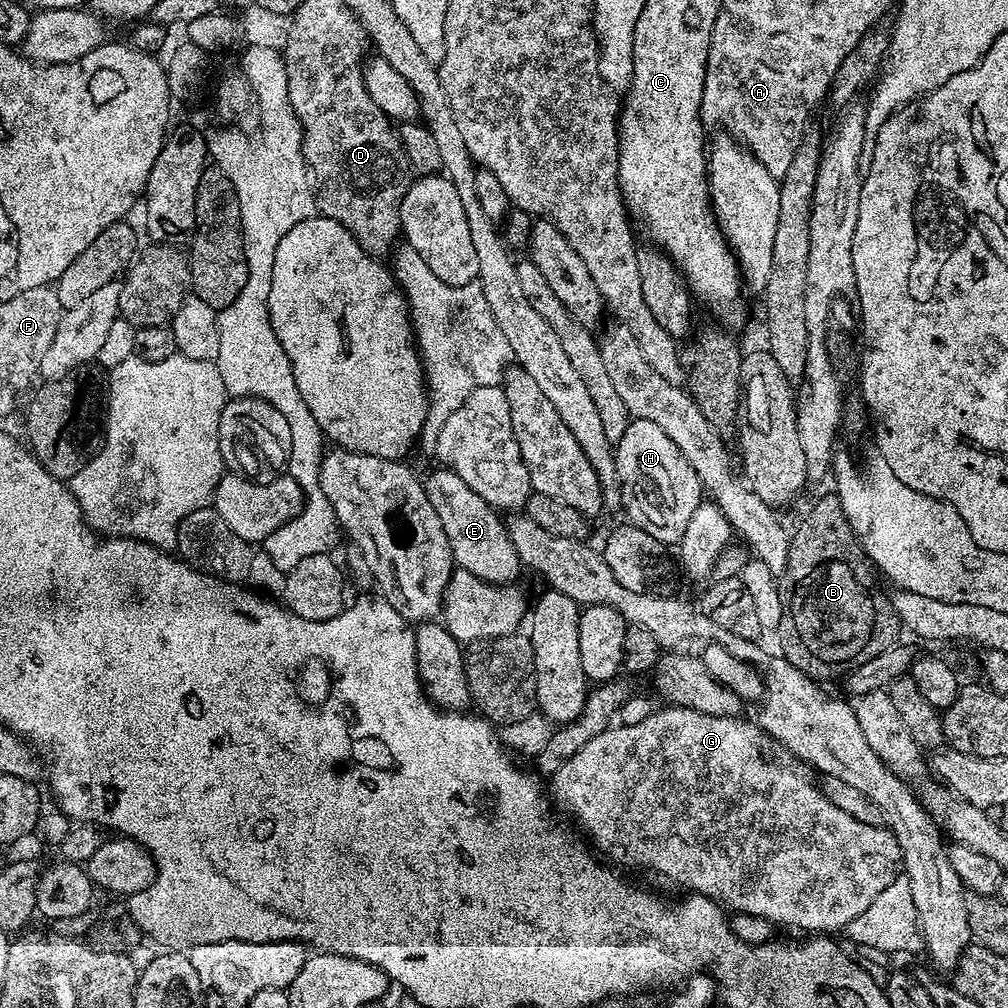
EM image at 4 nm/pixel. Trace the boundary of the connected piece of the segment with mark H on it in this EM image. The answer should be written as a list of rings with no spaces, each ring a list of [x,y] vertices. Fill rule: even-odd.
[[[635,418],[629,419],[626,434],[614,445],[616,454],[616,478],[620,482],[620,504],[628,511],[627,519],[631,523],[667,546],[679,545],[680,539],[686,534],[686,526],[694,515],[694,510],[702,502],[702,489],[698,474],[694,474],[694,466],[682,458],[682,450],[670,442],[669,436],[654,422],[646,422]]]

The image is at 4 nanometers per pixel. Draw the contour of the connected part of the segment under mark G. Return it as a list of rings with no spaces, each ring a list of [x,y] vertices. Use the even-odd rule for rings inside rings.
[[[679,706],[663,707],[664,708],[657,707],[642,722],[638,722],[638,726],[626,726],[625,724],[610,726],[605,732],[598,734],[598,738],[592,738],[590,742],[586,742],[586,746],[582,746],[582,750],[578,750],[578,754],[574,754],[574,758],[570,758],[570,762],[566,762],[566,766],[562,766],[562,770],[558,770],[550,778],[550,796],[554,801],[555,807],[560,810],[565,808],[565,810],[569,812],[567,815],[574,821],[575,827],[587,837],[591,847],[595,849],[601,857],[609,856],[609,858],[604,858],[607,858],[609,861],[617,860],[617,862],[612,861],[617,865],[633,864],[636,868],[653,868],[654,871],[661,872],[666,879],[673,880],[674,883],[681,884],[682,887],[688,888],[684,890],[687,890],[689,893],[697,896],[709,896],[709,898],[715,900],[717,904],[723,906],[725,909],[731,910],[731,908],[733,908],[731,910],[733,913],[757,916],[758,918],[768,921],[768,923],[773,926],[785,924],[788,928],[801,928],[804,934],[836,934],[832,932],[838,931],[839,928],[840,931],[847,929],[848,924],[854,922],[854,918],[858,918],[858,914],[862,914],[862,910],[866,910],[866,906],[870,906],[870,902],[874,902],[874,898],[878,898],[878,894],[882,894],[882,890],[886,890],[886,886],[890,886],[890,882],[894,882],[901,875],[902,857],[900,855],[900,846],[893,832],[884,826],[866,826],[864,822],[858,822],[858,818],[850,818],[850,814],[838,810],[838,806],[834,806],[834,802],[830,802],[830,798],[826,798],[823,787],[821,787],[817,781],[815,784],[815,782],[808,777],[809,769],[805,767],[805,765],[797,762],[793,757],[787,754],[781,754],[772,737],[767,736],[767,734],[760,729],[759,724],[753,722],[751,719],[748,719],[748,721],[744,720],[745,718],[737,718],[735,716],[711,716],[710,714],[702,714],[693,708],[681,708]]]

